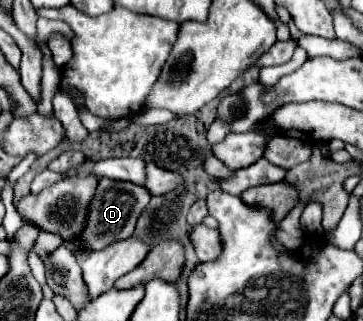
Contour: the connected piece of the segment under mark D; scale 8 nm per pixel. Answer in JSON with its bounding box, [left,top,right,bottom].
[83,178,151,252]

